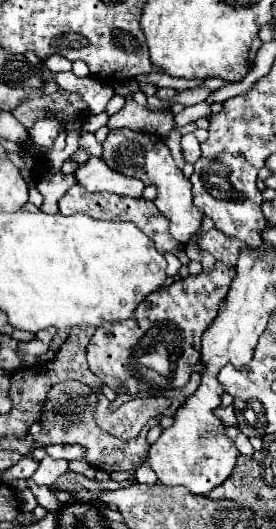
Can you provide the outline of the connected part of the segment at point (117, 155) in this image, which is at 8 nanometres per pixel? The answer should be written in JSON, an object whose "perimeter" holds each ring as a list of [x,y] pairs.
{"perimeter":[[[110,130],[106,142],[104,142],[104,162],[108,162],[108,166],[116,172],[122,172],[130,178],[138,178],[142,180],[146,186],[154,184],[158,190],[156,196],[156,206],[158,210],[170,218],[170,232],[176,234],[176,240],[188,244],[190,238],[200,230],[200,222],[202,222],[202,210],[194,206],[192,202],[192,184],[190,180],[182,174],[182,170],[174,164],[168,146],[164,144],[164,140],[156,134],[148,134],[148,132],[136,132],[136,130]]]}

